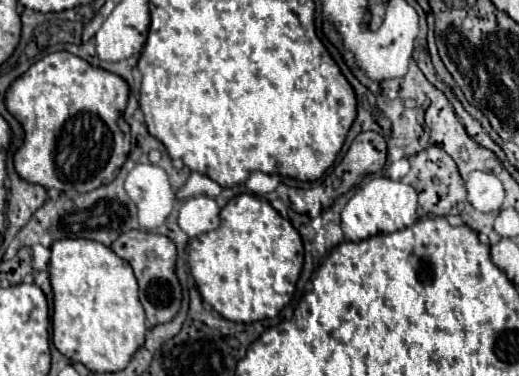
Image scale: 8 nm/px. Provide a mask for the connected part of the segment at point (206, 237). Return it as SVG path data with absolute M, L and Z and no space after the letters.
M239 195L221 209L221 225L215 231L197 235L189 249L191 275L199 287L203 301L207 301L219 315L237 323L253 323L275 317L293 297L295 283L303 267L303 243L289 219L283 219L265 199L255 195Z

